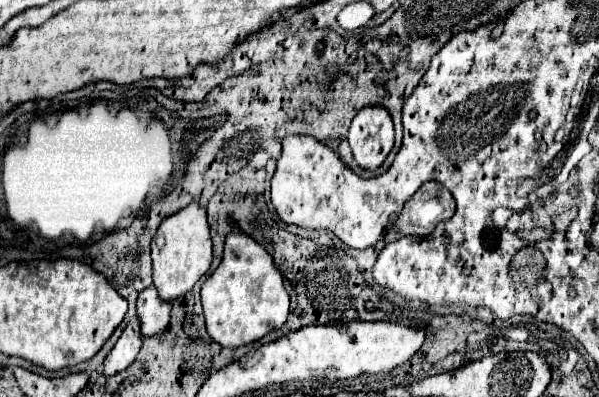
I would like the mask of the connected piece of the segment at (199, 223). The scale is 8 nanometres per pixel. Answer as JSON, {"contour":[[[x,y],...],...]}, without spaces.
{"contour":[[[191,203],[189,207],[167,217],[153,237],[151,257],[153,257],[153,285],[163,301],[171,303],[181,295],[185,295],[187,291],[191,291],[193,285],[209,271],[211,265],[211,237],[205,209],[201,209],[197,203]]]}

